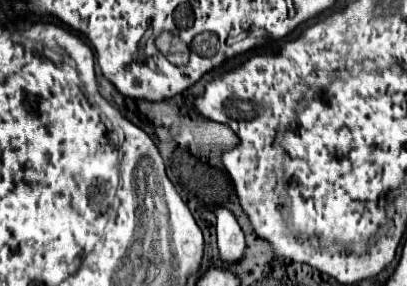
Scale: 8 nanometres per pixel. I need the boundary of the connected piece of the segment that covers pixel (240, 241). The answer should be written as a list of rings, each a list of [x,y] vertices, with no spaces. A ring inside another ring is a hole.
[[[219,205],[215,209],[217,215],[217,245],[219,245],[219,253],[225,265],[231,265],[235,261],[239,261],[243,257],[243,249],[245,249],[245,237],[243,231],[235,219],[235,215]]]

